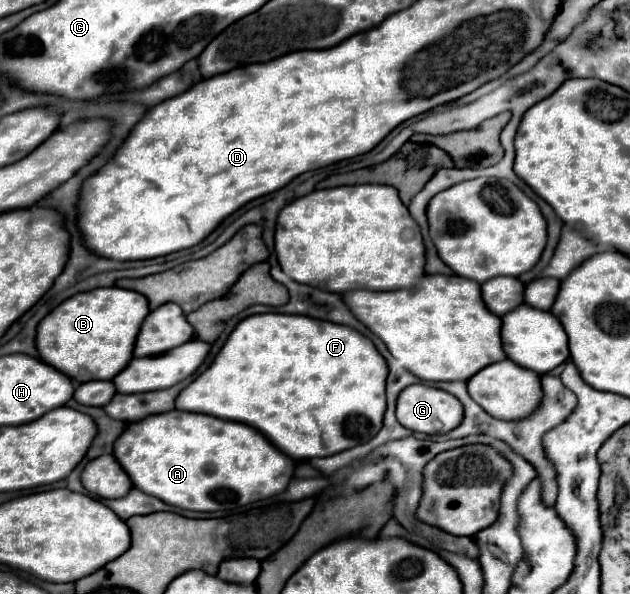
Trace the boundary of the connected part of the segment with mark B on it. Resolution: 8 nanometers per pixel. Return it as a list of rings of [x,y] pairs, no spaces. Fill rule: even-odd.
[[[104,287],[78,293],[40,321],[36,347],[44,363],[80,383],[90,379],[114,379],[132,359],[136,335],[148,313],[148,299],[130,289]]]

